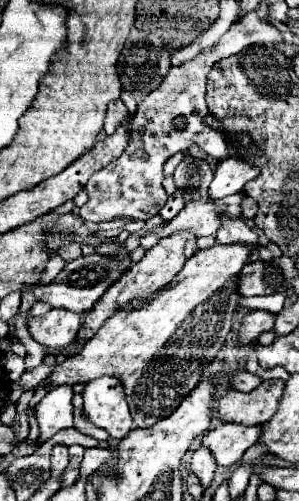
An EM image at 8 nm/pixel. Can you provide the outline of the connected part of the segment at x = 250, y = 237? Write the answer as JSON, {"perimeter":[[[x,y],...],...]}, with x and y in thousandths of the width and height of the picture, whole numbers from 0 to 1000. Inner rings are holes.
{"perimeter":[[[736,427],[736,455],[722,459],[722,479],[736,487],[763,487],[763,483],[863,487],[863,467],[823,451],[809,431],[783,435],[763,427]]]}

